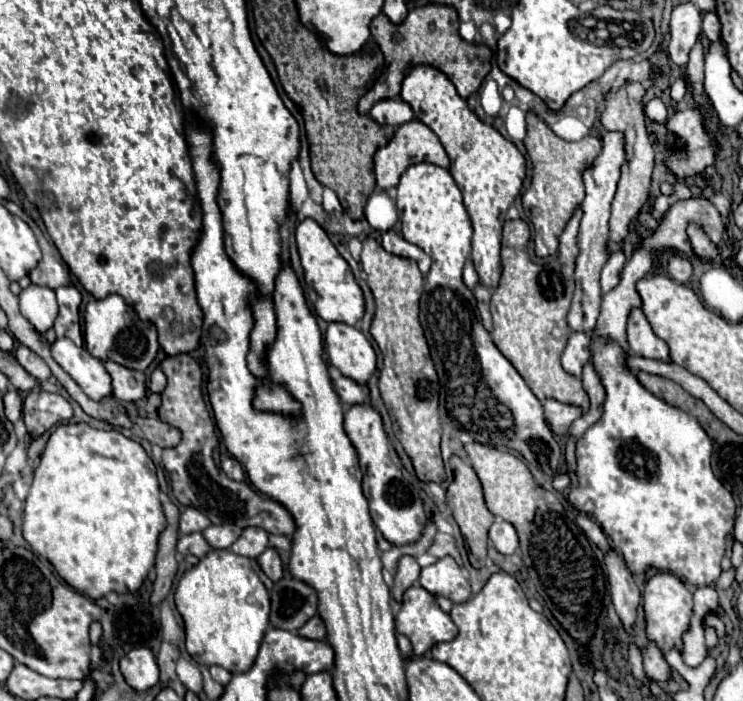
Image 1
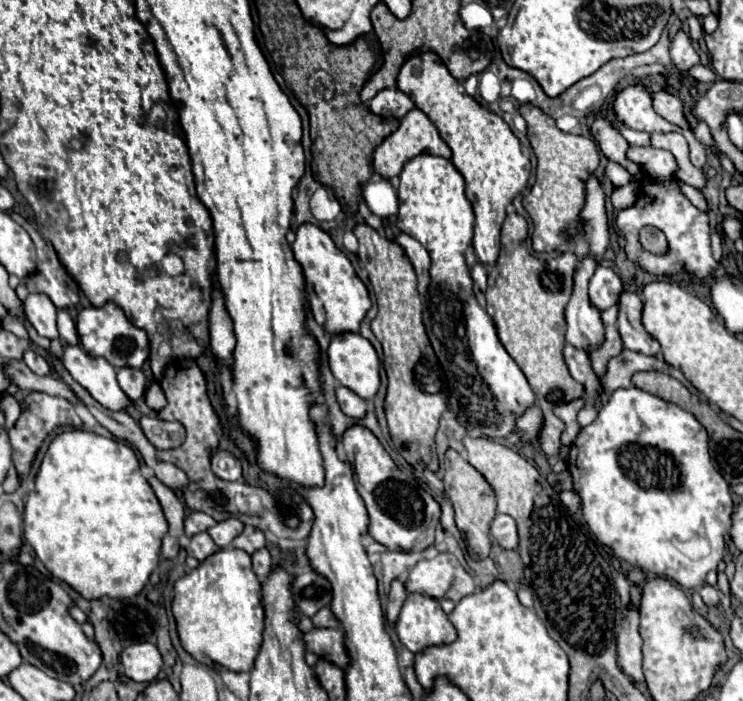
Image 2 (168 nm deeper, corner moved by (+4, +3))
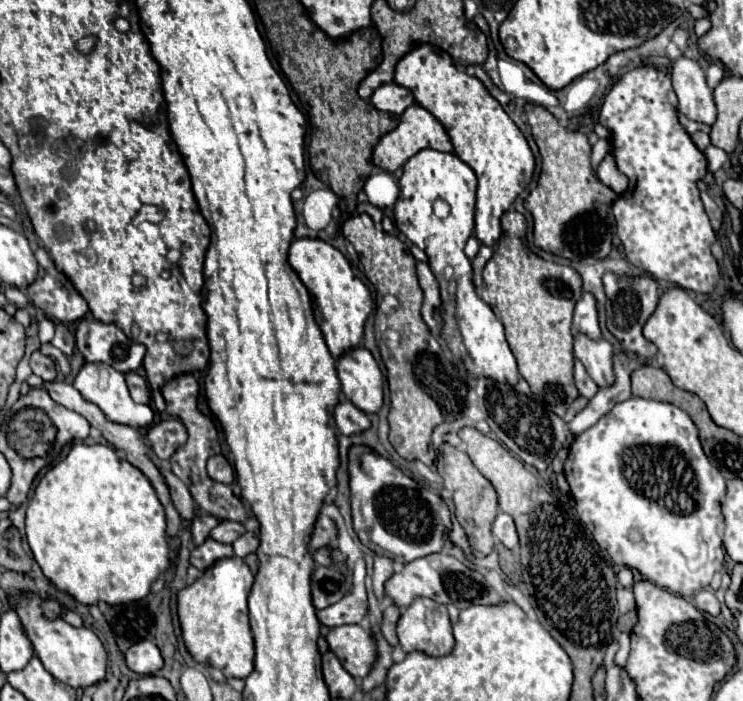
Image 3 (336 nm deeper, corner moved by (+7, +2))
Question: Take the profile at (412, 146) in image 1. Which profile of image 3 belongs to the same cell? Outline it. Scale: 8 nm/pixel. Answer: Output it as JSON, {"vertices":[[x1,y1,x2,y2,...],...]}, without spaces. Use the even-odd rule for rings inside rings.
{"vertices":[[411,104,411,106,403,112,399,126,397,126,395,130,387,132,387,134,379,140,377,148,373,150,373,164,379,166,381,170,387,170,387,172,399,172,401,166,403,166,413,154,417,154,419,150,423,150,423,148,427,148,427,146,433,148,433,150,441,150,441,152,453,152,451,138,449,138,449,134,445,132,445,128,441,126,441,122,439,122,429,110,425,110,423,106]]}

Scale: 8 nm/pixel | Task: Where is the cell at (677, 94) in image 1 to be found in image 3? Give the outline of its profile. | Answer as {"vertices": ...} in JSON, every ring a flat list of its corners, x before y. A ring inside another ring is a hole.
{"vertices":[[711,64,711,66,707,68,707,84,709,84,711,88,715,88,723,78,725,78,725,72,723,72,723,68,721,68,721,66]]}

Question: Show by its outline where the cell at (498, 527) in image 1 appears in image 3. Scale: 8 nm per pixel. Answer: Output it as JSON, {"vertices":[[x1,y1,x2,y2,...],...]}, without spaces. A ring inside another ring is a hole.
{"vertices":[[501,512,495,518,495,522,493,522,493,534,495,534,495,538,503,546,507,546,511,550,519,546,519,538,517,538,517,532,515,532,515,522,513,522,513,518,509,514,503,514]]}

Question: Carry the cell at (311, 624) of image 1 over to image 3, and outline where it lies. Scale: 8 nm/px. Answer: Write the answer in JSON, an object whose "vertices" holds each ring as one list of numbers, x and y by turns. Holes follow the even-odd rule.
{"vertices":[[359,560,353,568,353,574,351,574,349,592,337,604,331,604,323,610,317,610,319,622,329,626,329,628,343,626,343,624,359,624,363,620,363,616,367,616,367,612,369,612,367,592,365,592,363,580,365,580,365,562]]}

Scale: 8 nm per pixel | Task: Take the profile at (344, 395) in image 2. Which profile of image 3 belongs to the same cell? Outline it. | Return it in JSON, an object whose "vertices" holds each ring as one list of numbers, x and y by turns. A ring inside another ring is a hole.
{"vertices":[[341,402,335,408,335,424,343,436,351,436,351,434,365,432,371,426,371,420,351,402]]}

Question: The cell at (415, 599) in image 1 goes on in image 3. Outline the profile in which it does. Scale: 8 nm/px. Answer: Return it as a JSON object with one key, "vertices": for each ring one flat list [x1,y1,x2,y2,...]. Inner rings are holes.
{"vertices":[[417,598,413,600,411,606,407,606,401,612,401,618,397,624,397,638,403,652,425,652,427,656,435,656,435,658,447,656,455,646,447,608,443,604,437,604,431,598]]}

